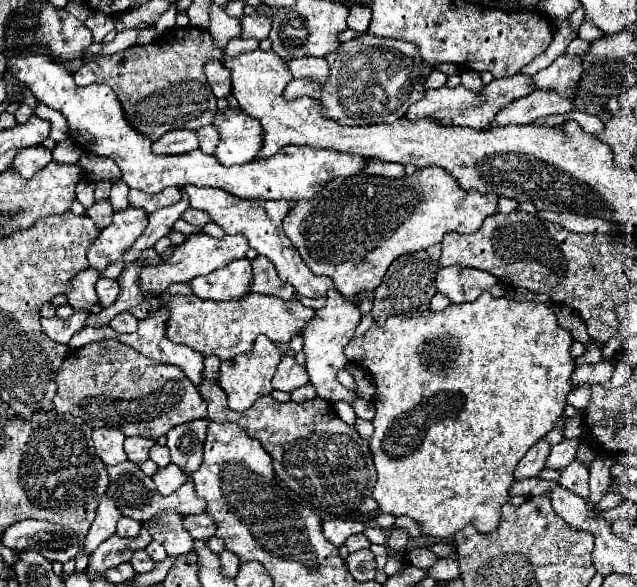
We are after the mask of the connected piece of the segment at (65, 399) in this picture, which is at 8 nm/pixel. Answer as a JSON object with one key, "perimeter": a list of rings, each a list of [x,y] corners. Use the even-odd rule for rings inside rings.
{"perimeter":[[[114,338],[90,342],[82,348],[72,350],[64,360],[64,364],[60,366],[56,384],[58,384],[58,394],[54,396],[56,412],[60,414],[70,412],[74,416],[80,416],[84,422],[92,424],[92,428],[98,428],[98,426],[120,428],[126,436],[144,436],[144,438],[156,440],[168,434],[168,430],[172,430],[174,426],[180,426],[198,418],[206,418],[204,400],[198,388],[192,386],[192,382],[186,378],[186,374],[180,368],[172,364],[158,364]]]}

